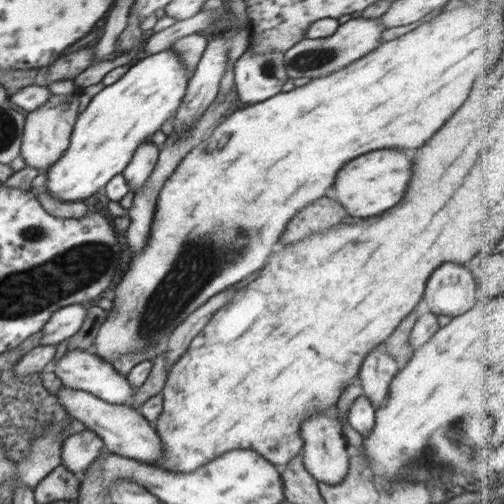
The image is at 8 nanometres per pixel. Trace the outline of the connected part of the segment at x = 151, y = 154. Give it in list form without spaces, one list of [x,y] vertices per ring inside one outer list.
[[[150,140],[138,145],[138,148],[134,151],[134,158],[121,172],[130,190],[136,192],[136,190],[142,189],[142,185],[146,184],[150,173],[156,167],[159,150],[159,146]]]

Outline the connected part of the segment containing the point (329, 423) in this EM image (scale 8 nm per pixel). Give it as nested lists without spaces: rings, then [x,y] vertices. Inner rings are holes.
[[[334,409],[316,412],[314,416],[306,418],[300,426],[302,435],[302,460],[306,470],[324,484],[340,484],[349,472],[349,453],[352,450],[348,445],[348,440],[342,432],[340,417],[337,417]]]

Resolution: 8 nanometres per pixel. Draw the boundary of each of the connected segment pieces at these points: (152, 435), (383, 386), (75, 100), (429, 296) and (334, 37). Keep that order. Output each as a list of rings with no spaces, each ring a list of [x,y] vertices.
[[[65,385],[62,388],[56,394],[59,404],[70,414],[71,418],[82,421],[86,424],[86,428],[92,429],[104,441],[104,446],[108,452],[150,465],[158,463],[158,458],[162,458],[162,452],[164,452],[162,439],[160,439],[157,429],[150,426],[146,417],[139,410],[134,410],[124,403],[103,402],[92,394],[82,390],[73,390]]]
[[[378,346],[364,360],[358,375],[363,395],[369,399],[372,407],[380,409],[387,402],[390,382],[399,372],[399,364],[386,352],[384,346]]]
[[[76,86],[75,93],[50,95],[46,105],[26,113],[20,156],[27,165],[45,172],[54,166],[58,159],[62,158],[70,144],[70,138],[79,115],[78,105],[82,89],[80,86]]]
[[[446,262],[430,274],[423,298],[430,312],[457,317],[478,304],[480,296],[474,276],[466,264]]]
[[[348,17],[346,22],[341,24],[331,36],[318,39],[304,38],[291,46],[284,53],[286,74],[292,79],[296,77],[313,79],[343,69],[364,55],[368,55],[370,51],[374,51],[383,42],[382,31],[385,29],[380,18]]]

